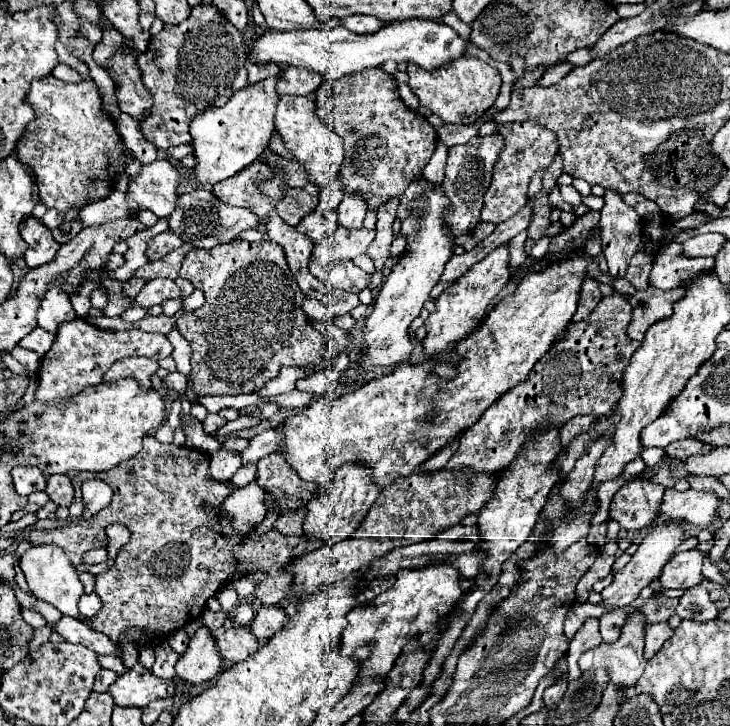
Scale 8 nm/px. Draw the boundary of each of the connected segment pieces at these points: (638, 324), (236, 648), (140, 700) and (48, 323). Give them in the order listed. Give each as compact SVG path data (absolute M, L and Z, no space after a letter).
M584 245L580 247L577 254L586 256L586 260L589 263L589 270L591 276L598 280L600 283L612 284L616 286L620 292L624 294L630 294L630 304L634 308L634 314L632 314L632 320L628 324L628 338L632 340L638 340L642 342L644 340L644 334L646 330L662 320L662 318L668 318L672 316L672 304L684 296L684 288L676 288L676 290L658 290L658 288L648 288L648 290L636 290L632 288L632 284L622 278L622 280L616 280L612 278L608 273L603 273L598 265L584 252Z
M206 610L202 612L202 620L204 625L207 626L216 642L216 650L218 654L236 664L244 658L248 658L252 652L258 650L258 640L254 638L254 634L250 634L250 630L246 626L242 628L224 628L223 621L226 614L223 610L213 612Z
M136 662L130 672L118 676L118 680L108 688L108 694L116 706L132 706L142 710L152 700L174 696L174 682L152 676L150 670Z
M52 286L48 290L48 294L44 296L42 304L40 304L40 310L38 310L38 326L56 334L58 326L62 322L68 322L76 318L76 312L70 304L70 298L68 294L64 294L60 288Z

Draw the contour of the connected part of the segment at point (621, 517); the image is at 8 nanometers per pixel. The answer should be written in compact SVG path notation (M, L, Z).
M630 480L614 494L610 518L620 522L620 526L626 530L648 528L656 520L662 496L664 486L646 480Z

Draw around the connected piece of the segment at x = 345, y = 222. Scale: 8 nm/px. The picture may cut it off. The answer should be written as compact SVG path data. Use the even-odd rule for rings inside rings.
M344 194L344 200L338 208L338 224L352 230L362 228L364 216L366 216L366 208L360 194Z

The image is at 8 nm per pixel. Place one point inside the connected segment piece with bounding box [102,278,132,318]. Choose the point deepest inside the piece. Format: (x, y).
(117, 303)

